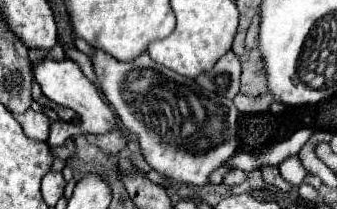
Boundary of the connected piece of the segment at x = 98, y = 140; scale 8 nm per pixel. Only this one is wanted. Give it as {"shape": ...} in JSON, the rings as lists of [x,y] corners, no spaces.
{"shape":[[[111,131],[107,135],[87,133],[85,137],[89,139],[89,143],[93,143],[95,147],[99,147],[105,155],[119,155],[119,151],[125,147],[125,137],[119,131]]]}

